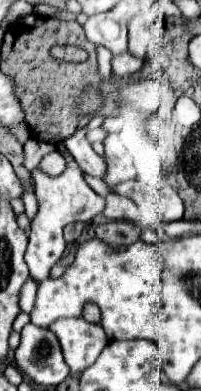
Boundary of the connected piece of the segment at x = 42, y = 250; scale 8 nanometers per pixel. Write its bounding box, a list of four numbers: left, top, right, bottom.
[26,157,106,283]

